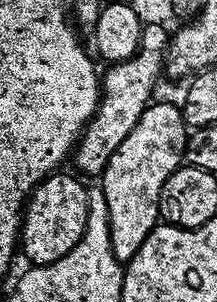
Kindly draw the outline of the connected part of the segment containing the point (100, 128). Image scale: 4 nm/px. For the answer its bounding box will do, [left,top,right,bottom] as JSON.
[70,24,170,176]

